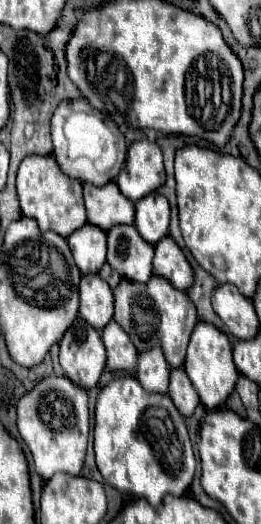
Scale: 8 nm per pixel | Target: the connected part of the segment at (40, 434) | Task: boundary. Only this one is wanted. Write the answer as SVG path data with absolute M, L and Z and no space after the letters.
M48 375L38 385L28 391L18 401L18 431L22 441L28 445L36 473L42 479L50 479L56 473L72 473L80 475L86 445L88 445L88 429L90 429L90 413L88 413L88 395L82 387L74 385L66 375L56 377Z

